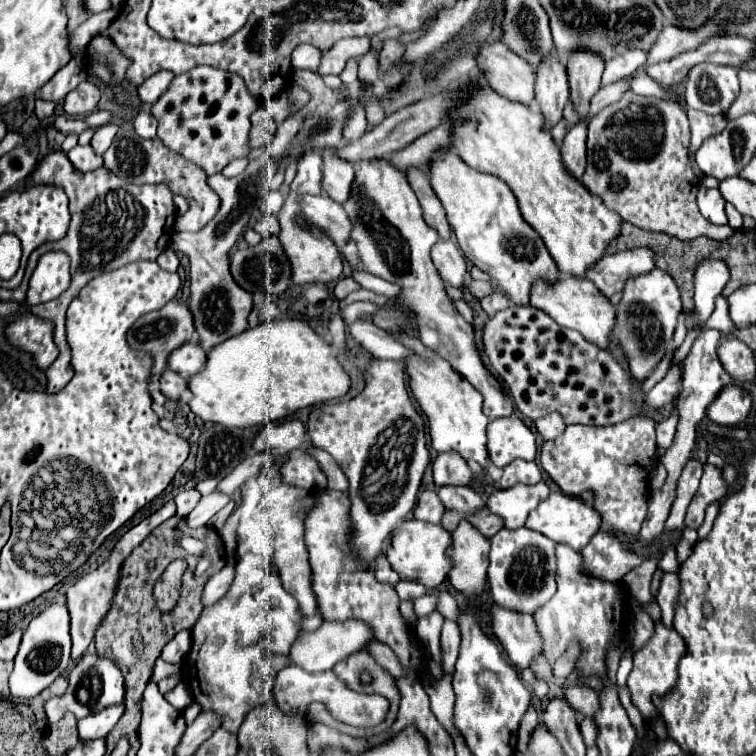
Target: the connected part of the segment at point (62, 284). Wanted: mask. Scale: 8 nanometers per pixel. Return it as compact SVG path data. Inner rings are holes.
M61 251L45 253L29 281L25 307L59 297L71 282L69 256ZM57 261L57 263L55 263ZM35 295L35 299L33 299Z

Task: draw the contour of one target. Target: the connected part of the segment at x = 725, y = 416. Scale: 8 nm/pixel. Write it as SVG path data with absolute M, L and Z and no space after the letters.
M725 385L713 403L707 405L707 417L717 425L737 425L751 411L751 395L739 385Z

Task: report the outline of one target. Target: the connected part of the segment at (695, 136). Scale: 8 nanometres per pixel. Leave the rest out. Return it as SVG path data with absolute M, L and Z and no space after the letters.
M683 105L683 111L687 113L689 123L691 123L691 147L689 147L689 157L693 157L695 151L701 147L701 143L703 143L707 137L723 131L723 127L727 125L727 117L725 117L725 115L699 113L699 111L691 109L689 105Z

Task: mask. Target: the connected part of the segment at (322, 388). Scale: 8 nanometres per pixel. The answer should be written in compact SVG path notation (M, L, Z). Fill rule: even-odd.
M277 319L261 323L255 329L247 329L239 337L223 341L223 345L215 345L215 349L211 349L207 357L205 369L189 381L189 389L193 393L189 407L203 421L247 429L285 419L303 407L341 399L349 391L349 385L349 375L341 367L337 355L333 353L333 347L321 335L317 335L305 321Z

